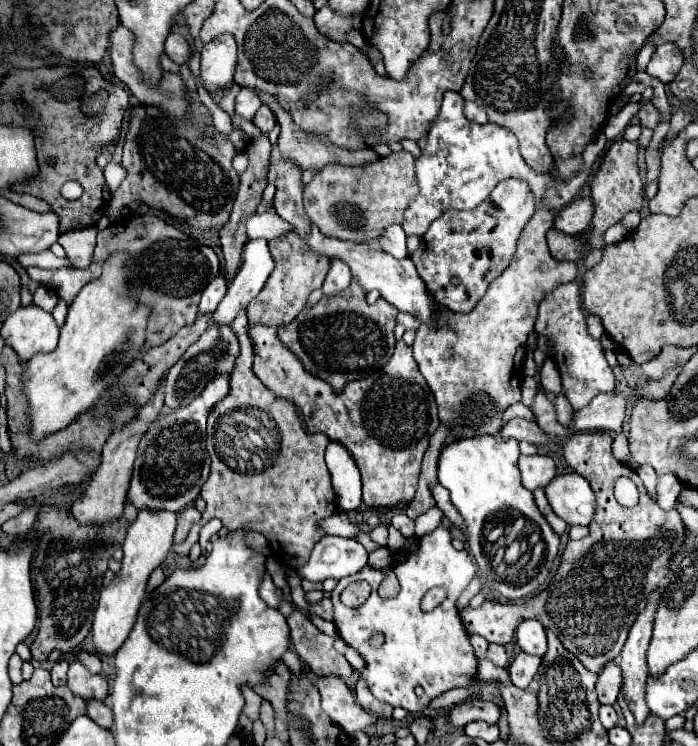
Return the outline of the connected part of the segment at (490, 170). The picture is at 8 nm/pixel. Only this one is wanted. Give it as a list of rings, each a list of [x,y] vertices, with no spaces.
[[[446,92],[446,98],[442,100],[442,108],[438,114],[438,120],[432,124],[428,134],[428,146],[424,146],[422,156],[416,160],[416,178],[420,192],[410,202],[408,210],[404,210],[404,232],[424,236],[432,220],[440,218],[442,212],[450,208],[458,210],[470,210],[484,202],[490,194],[490,190],[504,178],[520,178],[526,182],[534,194],[538,208],[548,210],[560,210],[574,202],[576,196],[580,196],[580,190],[590,180],[590,170],[594,162],[600,158],[602,150],[606,148],[606,136],[604,130],[598,130],[590,142],[584,148],[584,168],[576,172],[568,182],[554,178],[554,176],[540,176],[524,162],[524,158],[518,152],[518,140],[516,136],[498,126],[498,124],[486,124],[478,126],[470,120],[466,120],[464,112],[464,98],[458,92]]]

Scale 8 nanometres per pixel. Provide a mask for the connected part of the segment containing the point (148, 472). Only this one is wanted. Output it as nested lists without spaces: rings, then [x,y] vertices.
[[[216,376],[192,404],[162,414],[150,426],[150,430],[140,440],[134,474],[126,496],[126,500],[136,510],[148,508],[178,512],[198,498],[202,484],[210,474],[210,456],[206,450],[206,420],[212,406],[228,396],[228,390],[228,376]]]

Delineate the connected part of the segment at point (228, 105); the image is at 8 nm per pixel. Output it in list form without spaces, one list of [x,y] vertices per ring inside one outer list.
[[[236,84],[228,86],[228,90],[224,92],[224,96],[218,100],[218,106],[222,110],[234,110],[234,98],[236,98],[238,92],[240,92],[240,86],[236,86]]]

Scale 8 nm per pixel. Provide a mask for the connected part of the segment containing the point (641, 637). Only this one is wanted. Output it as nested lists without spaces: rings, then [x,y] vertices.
[[[660,590],[650,594],[648,604],[646,604],[644,612],[638,616],[638,620],[634,622],[634,626],[628,634],[628,640],[620,652],[620,658],[616,662],[622,670],[624,700],[626,700],[628,708],[632,710],[638,724],[642,724],[646,720],[646,716],[650,714],[646,708],[646,702],[644,702],[646,680],[648,680],[646,650],[648,650],[650,636],[652,636],[652,622],[654,622],[654,612],[656,612],[658,600],[660,600]]]

